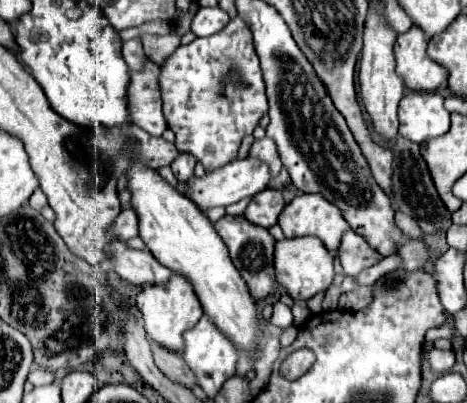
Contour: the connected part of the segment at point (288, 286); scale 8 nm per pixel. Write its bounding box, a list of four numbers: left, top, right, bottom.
[275,236,333,300]

